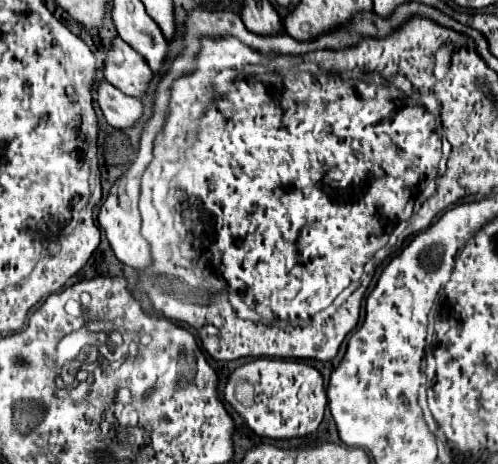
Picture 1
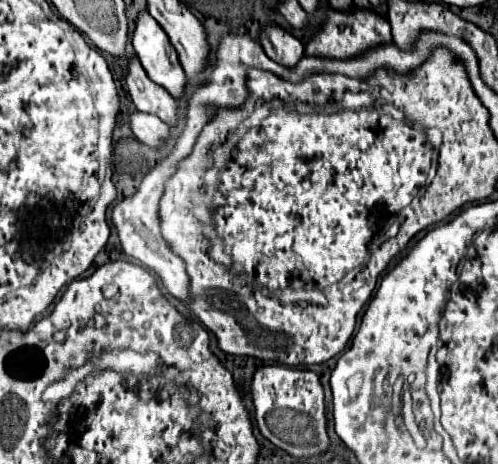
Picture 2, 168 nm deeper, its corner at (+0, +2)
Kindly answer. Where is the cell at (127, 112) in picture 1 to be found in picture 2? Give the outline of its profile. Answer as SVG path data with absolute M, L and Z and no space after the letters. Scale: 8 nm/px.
M139 110L129 112L129 128L137 140L153 148L159 146L159 142L169 134L169 126L165 122L161 122L157 116Z

